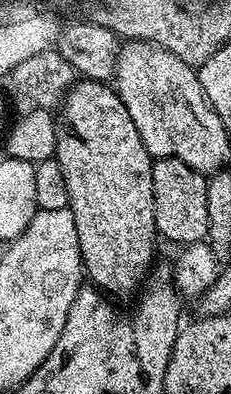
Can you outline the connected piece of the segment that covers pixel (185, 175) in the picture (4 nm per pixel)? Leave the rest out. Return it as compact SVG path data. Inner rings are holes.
M166 157L153 162L154 221L161 240L169 239L175 245L203 243L208 238L210 213L206 209L208 179L201 171L190 169L186 161Z

